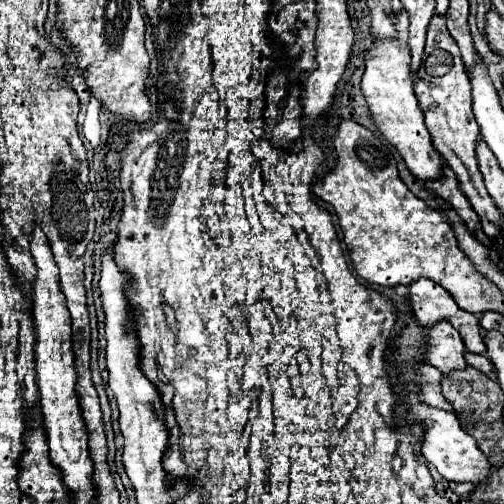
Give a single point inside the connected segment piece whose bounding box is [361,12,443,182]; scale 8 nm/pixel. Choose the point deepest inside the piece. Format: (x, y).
(387, 86)

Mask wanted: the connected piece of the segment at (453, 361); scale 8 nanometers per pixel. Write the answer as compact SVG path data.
M437 322L435 326L427 328L429 340L427 340L427 354L425 360L429 364L433 364L435 368L439 368L445 376L451 374L453 370L461 370L467 368L467 360L465 360L465 344L459 336L459 332L455 332L455 328L451 324Z

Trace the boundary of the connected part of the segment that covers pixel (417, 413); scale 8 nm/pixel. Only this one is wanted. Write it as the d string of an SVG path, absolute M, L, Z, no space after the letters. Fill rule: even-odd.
M419 406L409 412L409 422L421 422L427 426L421 452L423 452L425 460L429 464L433 464L445 480L481 484L489 478L491 464L489 464L487 456L483 456L483 452L475 444L475 438L471 434L463 432L463 428L453 412L445 412L445 410L431 408L431 406Z

